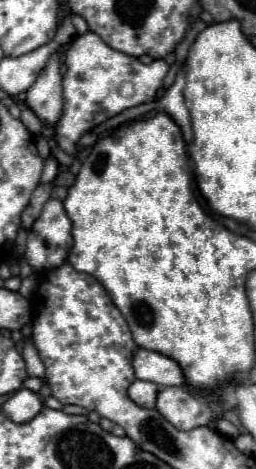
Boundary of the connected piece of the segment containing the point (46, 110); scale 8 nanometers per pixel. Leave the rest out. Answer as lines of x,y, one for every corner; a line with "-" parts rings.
60,51
52,53
48,65
26,93
28,107
46,123
54,125
62,111
62,75
60,75

